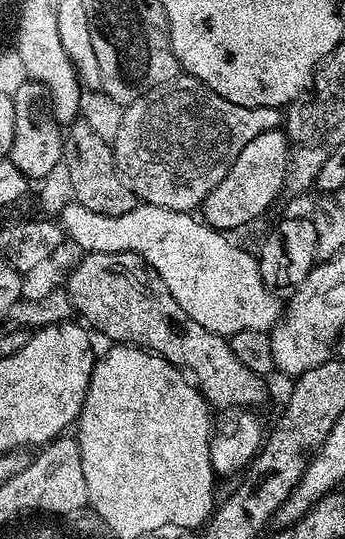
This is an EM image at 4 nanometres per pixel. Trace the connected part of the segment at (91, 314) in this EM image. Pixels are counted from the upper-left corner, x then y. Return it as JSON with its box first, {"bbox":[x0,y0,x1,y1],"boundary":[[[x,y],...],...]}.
{"bbox":[67,252,266,412],"boundary":[[[92,252],[81,256],[76,265],[68,271],[69,286],[67,293],[69,302],[78,315],[82,314],[94,331],[106,334],[110,343],[139,346],[142,350],[152,350],[170,367],[184,372],[194,386],[201,391],[210,407],[224,412],[234,408],[257,408],[265,398],[266,379],[262,375],[251,372],[251,368],[243,368],[235,352],[231,352],[228,341],[222,335],[203,328],[196,320],[191,320],[187,312],[171,296],[167,284],[137,254],[95,254]]]}

